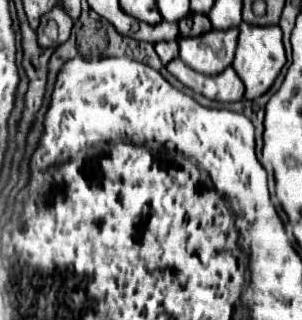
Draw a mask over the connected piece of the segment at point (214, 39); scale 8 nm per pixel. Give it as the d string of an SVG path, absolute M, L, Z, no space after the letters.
M209 30L199 38L181 38L179 40L179 56L201 74L219 74L227 66L231 66L235 56L239 30Z

